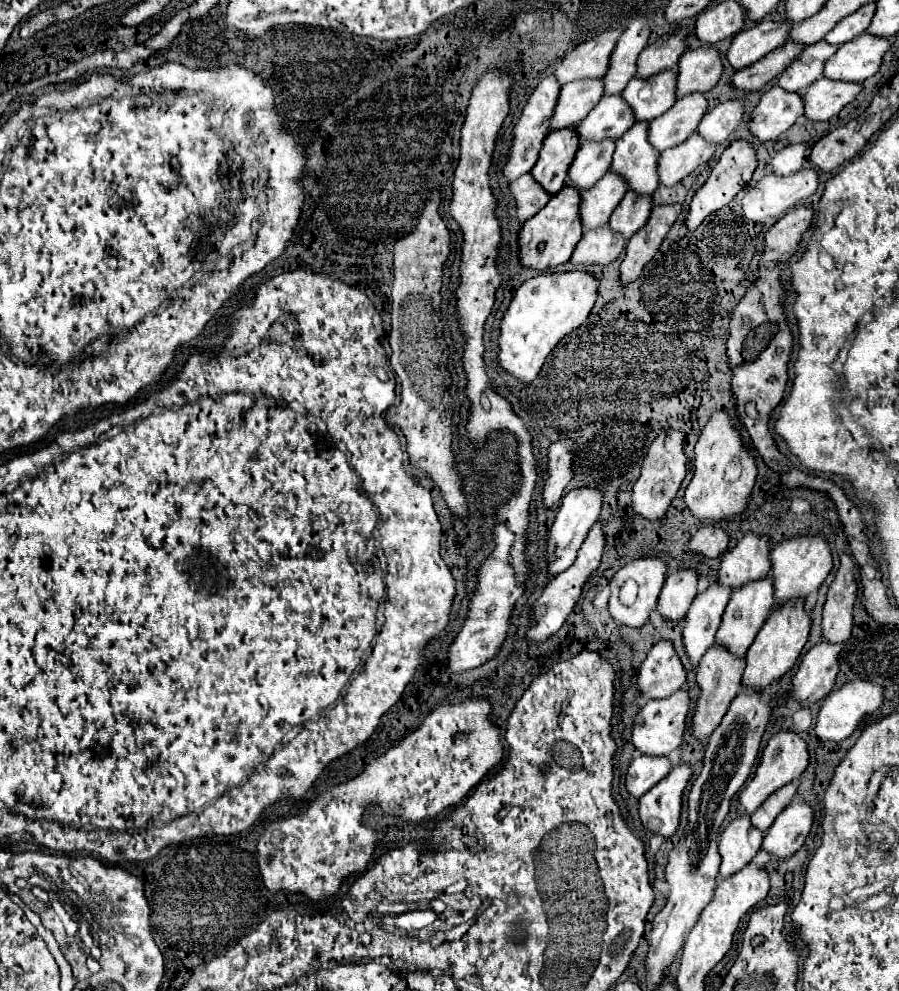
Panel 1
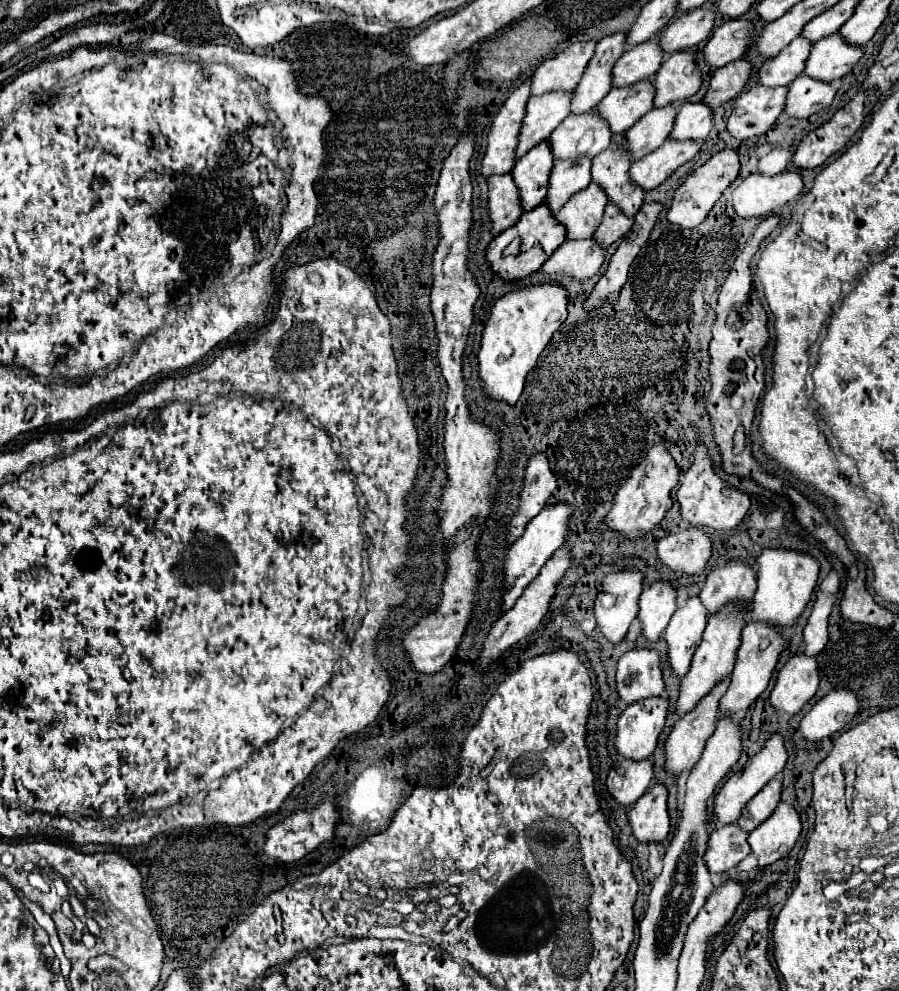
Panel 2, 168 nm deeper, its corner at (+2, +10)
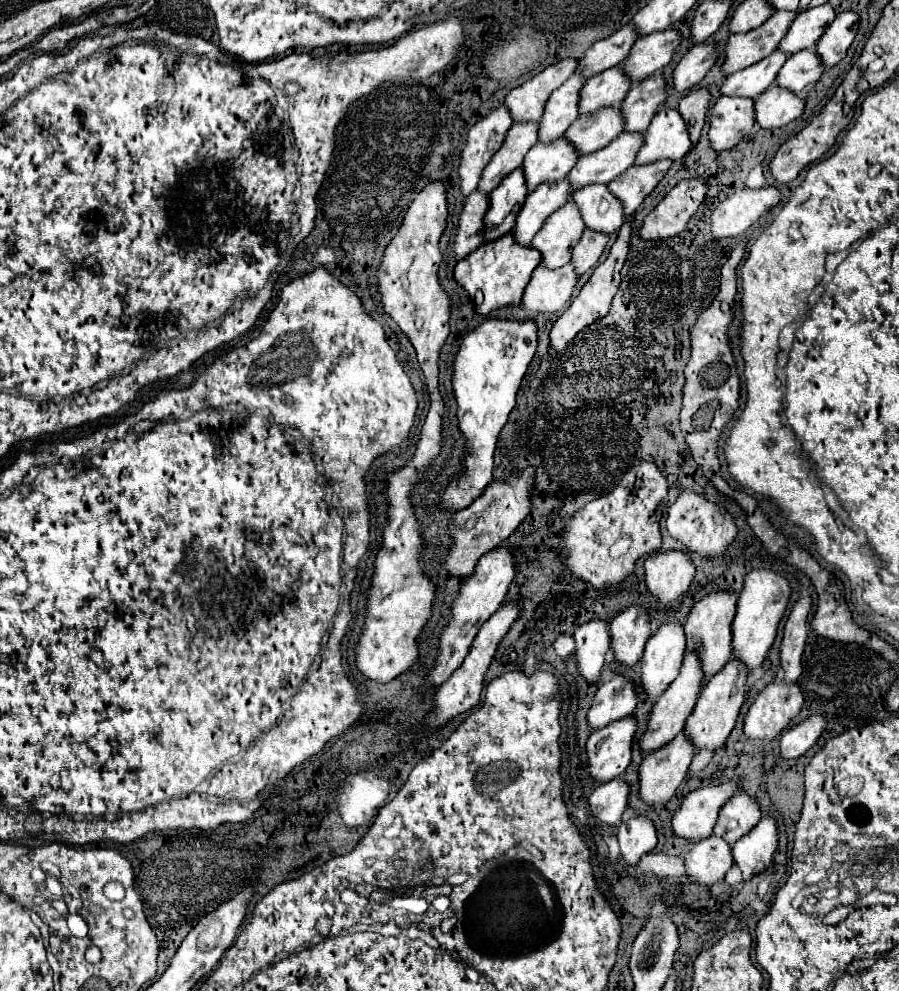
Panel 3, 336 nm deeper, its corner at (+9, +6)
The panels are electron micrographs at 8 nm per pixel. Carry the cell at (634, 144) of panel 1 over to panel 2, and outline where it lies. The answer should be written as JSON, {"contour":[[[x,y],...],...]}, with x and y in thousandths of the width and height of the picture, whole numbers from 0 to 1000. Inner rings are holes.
{"contour":[[[684,134],[677,150],[660,160],[657,177],[660,183],[673,191],[677,203],[689,207],[695,217],[706,219],[715,205],[717,193],[697,179],[700,166],[704,166],[704,162],[702,154],[697,154],[697,142],[693,142],[693,134]]]}

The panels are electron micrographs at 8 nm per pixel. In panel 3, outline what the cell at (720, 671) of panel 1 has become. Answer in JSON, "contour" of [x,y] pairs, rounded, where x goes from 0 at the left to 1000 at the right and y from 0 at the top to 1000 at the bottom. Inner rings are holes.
{"contour":[[[761,740],[752,742],[736,756],[721,760],[710,776],[710,804],[721,812],[741,812],[761,788],[770,764],[772,754],[761,746]]]}

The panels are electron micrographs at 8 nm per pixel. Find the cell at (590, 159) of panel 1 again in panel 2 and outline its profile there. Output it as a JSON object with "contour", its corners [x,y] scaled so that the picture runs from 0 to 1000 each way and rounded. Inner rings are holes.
{"contour":[[[657,158],[637,164],[617,162],[617,169],[611,179],[611,193],[606,199],[606,205],[613,209],[615,215],[620,215],[626,205],[631,205],[631,199],[640,197],[657,185],[657,162]]]}

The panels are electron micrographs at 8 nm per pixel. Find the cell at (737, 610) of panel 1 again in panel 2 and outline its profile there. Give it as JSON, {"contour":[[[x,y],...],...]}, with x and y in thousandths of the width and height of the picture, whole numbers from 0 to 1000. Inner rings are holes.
{"contour":[[[809,615],[809,619],[795,619],[795,623],[789,623],[780,651],[775,653],[775,657],[771,661],[769,675],[758,685],[758,699],[753,705],[753,719],[755,721],[769,717],[782,701],[786,701],[809,679],[813,679],[813,675],[818,671],[818,655],[822,655],[824,637],[829,635],[829,631],[833,627],[835,627],[835,619],[831,619],[831,627],[826,627],[826,623],[818,623],[818,619],[813,619],[813,615]]]}

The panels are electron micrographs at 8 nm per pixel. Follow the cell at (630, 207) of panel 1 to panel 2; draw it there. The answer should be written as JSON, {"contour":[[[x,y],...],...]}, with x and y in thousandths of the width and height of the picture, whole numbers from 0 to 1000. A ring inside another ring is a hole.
{"contour":[[[675,205],[673,217],[671,217],[671,225],[666,227],[666,231],[662,233],[660,239],[664,241],[666,247],[677,249],[680,245],[684,245],[693,237],[697,237],[702,227],[704,227],[702,219],[693,219],[693,215],[689,215],[689,211],[684,211],[684,207]]]}

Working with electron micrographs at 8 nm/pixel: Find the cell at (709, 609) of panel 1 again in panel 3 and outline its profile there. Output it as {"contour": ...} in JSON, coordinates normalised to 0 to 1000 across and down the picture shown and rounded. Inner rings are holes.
{"contour":[[[756,629],[736,631],[719,649],[712,667],[712,691],[723,705],[732,705],[752,685],[763,647]]]}

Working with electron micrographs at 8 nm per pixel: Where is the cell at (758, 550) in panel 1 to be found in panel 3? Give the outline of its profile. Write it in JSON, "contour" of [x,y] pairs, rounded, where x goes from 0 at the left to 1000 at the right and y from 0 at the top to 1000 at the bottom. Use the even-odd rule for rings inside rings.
{"contour":[[[790,598],[781,606],[776,606],[761,631],[763,639],[763,659],[774,659],[781,669],[781,679],[783,679],[783,689],[792,685],[810,667],[812,667],[812,657],[814,657],[814,623],[819,621],[819,598]]]}

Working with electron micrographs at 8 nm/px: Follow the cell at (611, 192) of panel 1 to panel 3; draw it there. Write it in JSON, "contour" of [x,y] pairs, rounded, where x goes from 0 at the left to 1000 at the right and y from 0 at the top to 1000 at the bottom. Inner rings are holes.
{"contour":[[[632,203],[627,209],[623,209],[607,221],[603,231],[590,243],[590,249],[601,253],[603,257],[601,267],[610,271],[621,271],[634,265],[636,249],[641,247],[647,235],[650,235],[650,223],[641,207]]]}

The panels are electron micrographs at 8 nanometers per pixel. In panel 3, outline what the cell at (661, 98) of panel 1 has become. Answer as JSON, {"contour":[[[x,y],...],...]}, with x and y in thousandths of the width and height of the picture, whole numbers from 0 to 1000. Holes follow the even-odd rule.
{"contour":[[[667,110],[659,116],[643,118],[632,128],[627,138],[638,146],[641,154],[647,158],[672,150],[692,132],[694,132],[694,120],[690,116],[690,110]]]}

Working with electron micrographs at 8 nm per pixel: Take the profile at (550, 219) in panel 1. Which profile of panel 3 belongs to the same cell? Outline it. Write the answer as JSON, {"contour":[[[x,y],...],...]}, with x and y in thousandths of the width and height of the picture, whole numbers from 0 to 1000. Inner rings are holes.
{"contour":[[[561,237],[554,243],[534,247],[518,261],[509,263],[505,269],[505,284],[514,288],[514,292],[523,298],[523,302],[527,302],[529,298],[536,298],[536,304],[529,308],[529,314],[534,318],[543,318],[545,314],[563,308],[570,308],[570,310],[578,308],[583,292],[590,284],[590,277],[598,267],[601,267],[601,255],[596,255],[590,249],[581,249],[567,237]]]}

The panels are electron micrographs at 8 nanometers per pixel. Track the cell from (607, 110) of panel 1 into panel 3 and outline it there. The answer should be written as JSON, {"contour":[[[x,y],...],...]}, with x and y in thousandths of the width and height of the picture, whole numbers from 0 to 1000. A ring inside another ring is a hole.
{"contour":[[[618,140],[614,144],[596,144],[583,158],[581,171],[587,187],[587,195],[607,183],[625,183],[634,171],[641,166],[643,154],[627,140]]]}

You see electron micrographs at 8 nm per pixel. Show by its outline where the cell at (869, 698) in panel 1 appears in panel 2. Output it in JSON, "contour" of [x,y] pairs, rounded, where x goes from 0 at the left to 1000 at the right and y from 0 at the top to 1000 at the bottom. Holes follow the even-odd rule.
{"contour":[[[927,695],[911,705],[891,726],[891,740],[900,748],[911,748],[935,738],[956,717],[953,699],[947,695]]]}

